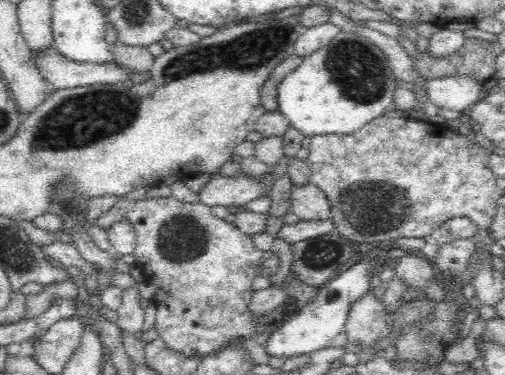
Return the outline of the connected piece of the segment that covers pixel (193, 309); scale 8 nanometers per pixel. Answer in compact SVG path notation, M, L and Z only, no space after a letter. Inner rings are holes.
M173 196L170 198L145 198L141 201L129 200L129 198L119 197L119 200L115 206L111 208L106 214L103 214L101 218L98 218L95 222L99 229L109 230L115 222L119 220L126 220L135 231L136 242L134 248L133 258L135 259L135 273L138 277L149 284L155 286L154 295L152 299L155 302L156 313L156 326L158 336L163 340L163 343L168 348L175 350L181 354L184 354L187 358L193 358L197 355L211 354L212 352L222 349L227 346L232 340L249 340L254 338L256 334L257 323L261 320L261 316L256 316L255 313L251 313L252 294L254 293L252 284L253 278L257 275L257 268L260 268L262 258L262 251L255 248L252 237L247 236L244 232L241 232L233 223L228 222L225 218L219 219L213 216L211 208L207 207L199 202L187 203L181 202L175 199Z

